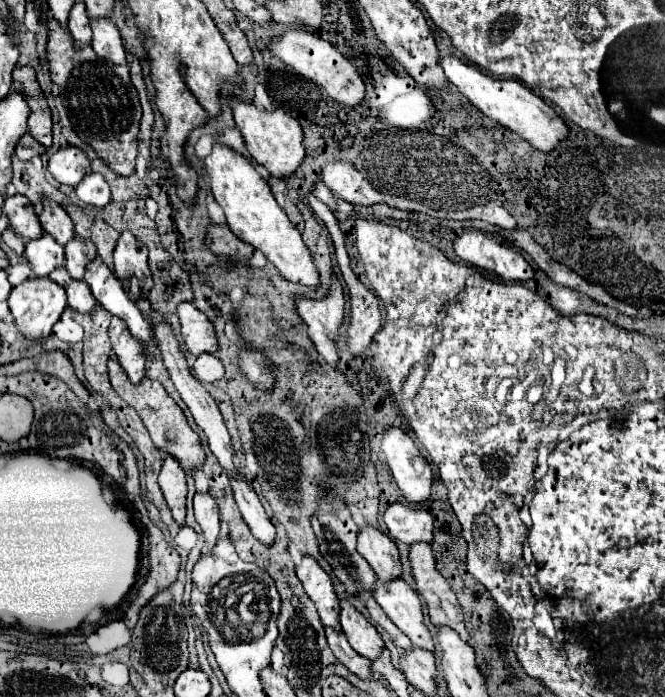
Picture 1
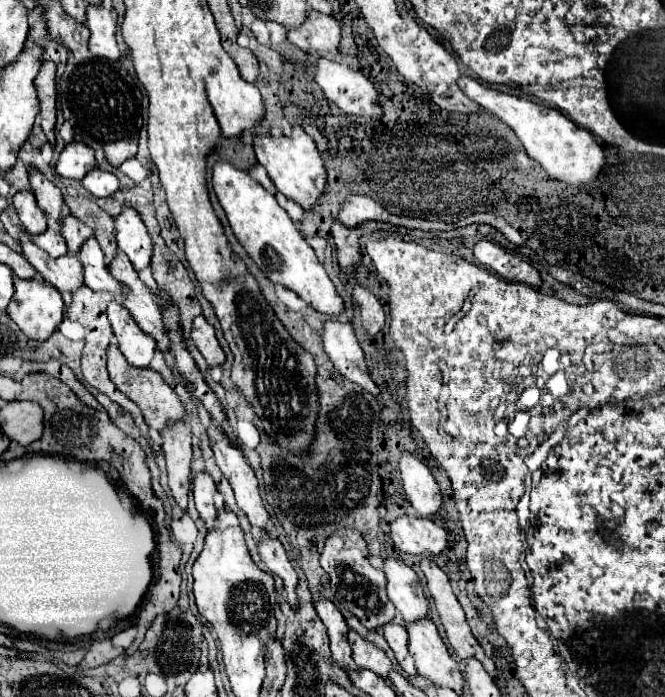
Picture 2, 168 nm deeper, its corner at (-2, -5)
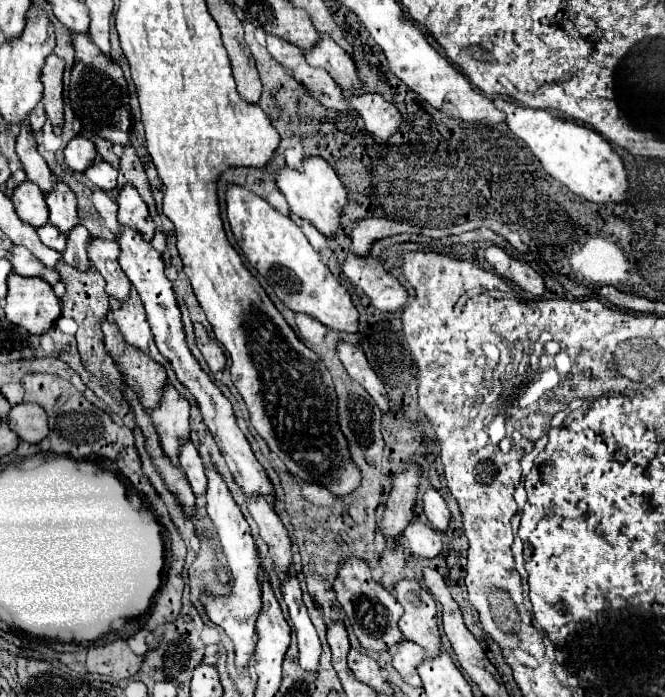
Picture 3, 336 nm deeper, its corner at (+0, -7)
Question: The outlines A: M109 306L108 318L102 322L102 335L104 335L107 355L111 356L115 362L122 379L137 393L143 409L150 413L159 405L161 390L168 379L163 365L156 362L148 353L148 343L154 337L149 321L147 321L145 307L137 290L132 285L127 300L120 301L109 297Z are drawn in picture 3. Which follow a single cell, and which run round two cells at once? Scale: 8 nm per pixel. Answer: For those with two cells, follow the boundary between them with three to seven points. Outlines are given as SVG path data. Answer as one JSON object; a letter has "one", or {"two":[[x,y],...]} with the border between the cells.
{"A":{"two":[[108,318],[117,326],[120,334],[127,342],[147,351]]}}

